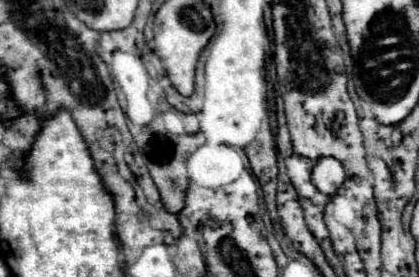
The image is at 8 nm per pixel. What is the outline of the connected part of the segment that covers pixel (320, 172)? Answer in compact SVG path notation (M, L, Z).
M322 157L316 161L312 181L320 193L334 195L338 191L338 187L344 183L344 179L346 179L346 175L344 175L342 163L336 161L334 157Z

